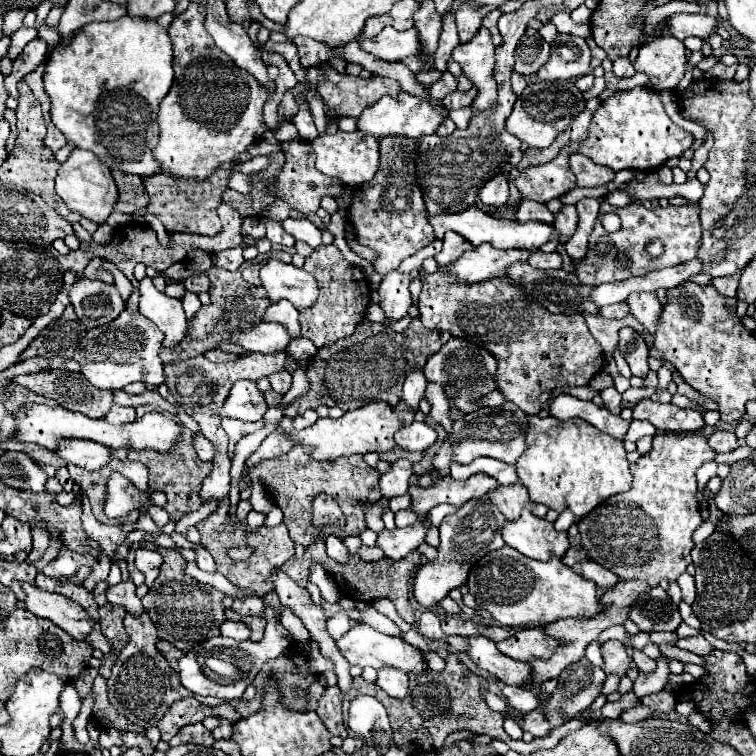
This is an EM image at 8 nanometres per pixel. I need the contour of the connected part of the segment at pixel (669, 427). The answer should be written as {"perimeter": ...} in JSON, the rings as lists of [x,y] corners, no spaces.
{"perimeter":[[[640,400],[634,408],[636,420],[648,420],[662,432],[696,432],[704,428],[704,418],[698,410],[678,408],[654,400]]]}

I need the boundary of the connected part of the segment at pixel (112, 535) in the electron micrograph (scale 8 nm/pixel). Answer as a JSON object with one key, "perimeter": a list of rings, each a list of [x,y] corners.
{"perimeter":[[[80,490],[81,499],[82,499],[82,524],[84,524],[84,530],[88,534],[90,540],[98,542],[100,548],[110,556],[112,562],[118,562],[120,570],[122,570],[122,580],[128,580],[128,570],[126,570],[126,564],[124,560],[116,558],[116,550],[120,544],[124,544],[126,540],[126,534],[118,528],[118,526],[108,526],[108,524],[102,524],[94,518],[92,514],[92,508],[89,502],[88,497],[83,490]]]}

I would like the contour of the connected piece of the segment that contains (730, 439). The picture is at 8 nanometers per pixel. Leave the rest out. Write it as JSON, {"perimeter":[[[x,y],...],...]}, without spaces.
{"perimeter":[[[718,430],[708,438],[708,444],[714,452],[732,452],[738,448],[736,442],[736,434],[728,432],[728,430]]]}

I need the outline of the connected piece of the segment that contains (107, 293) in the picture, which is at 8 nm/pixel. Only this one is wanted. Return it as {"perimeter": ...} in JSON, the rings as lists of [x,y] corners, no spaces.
{"perimeter":[[[80,278],[70,288],[70,302],[78,320],[86,328],[110,324],[124,310],[124,300],[120,298],[114,284],[104,284],[100,280],[88,278]]]}

